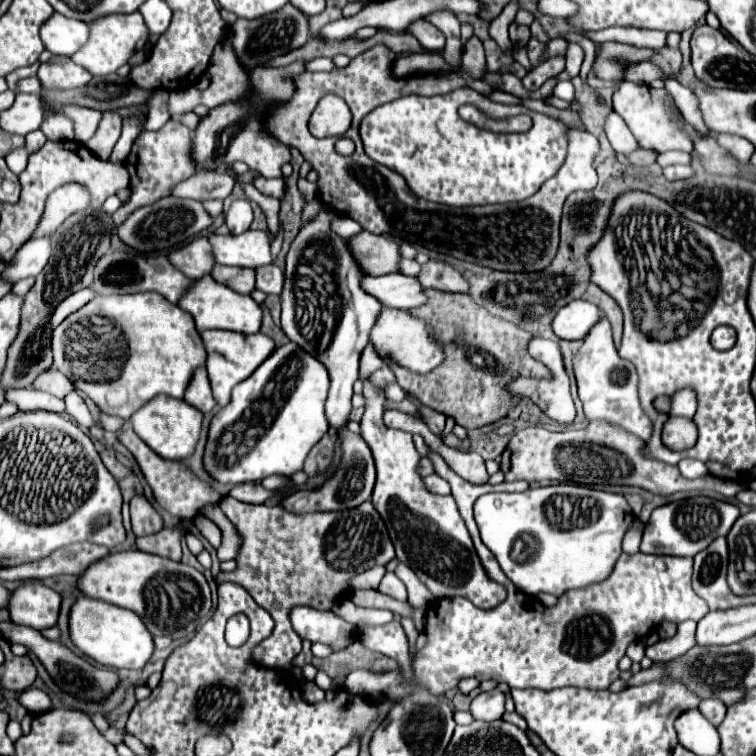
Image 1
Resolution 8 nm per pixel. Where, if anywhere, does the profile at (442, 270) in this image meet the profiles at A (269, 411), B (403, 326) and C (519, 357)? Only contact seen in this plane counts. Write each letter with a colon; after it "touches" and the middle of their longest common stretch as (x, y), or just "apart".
A: apart
B: apart
C: touches (446, 291)

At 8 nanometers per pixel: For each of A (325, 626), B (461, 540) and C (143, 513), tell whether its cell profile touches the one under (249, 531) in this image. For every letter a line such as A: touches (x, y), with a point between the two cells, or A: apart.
A: touches (309, 607)
B: touches (385, 526)
C: apart

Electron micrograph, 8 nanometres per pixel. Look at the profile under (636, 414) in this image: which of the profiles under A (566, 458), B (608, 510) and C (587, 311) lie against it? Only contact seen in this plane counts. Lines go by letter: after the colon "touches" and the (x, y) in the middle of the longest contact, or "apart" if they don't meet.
A: touches (620, 428)
B: apart
C: touches (592, 327)

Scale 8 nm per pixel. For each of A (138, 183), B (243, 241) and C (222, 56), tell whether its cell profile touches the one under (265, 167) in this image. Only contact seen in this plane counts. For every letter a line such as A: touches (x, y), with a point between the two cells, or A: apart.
A: touches (190, 152)
B: apart
C: touches (236, 100)

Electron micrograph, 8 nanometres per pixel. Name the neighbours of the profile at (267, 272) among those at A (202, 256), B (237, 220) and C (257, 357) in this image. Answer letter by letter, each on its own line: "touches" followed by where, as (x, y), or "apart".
A: apart
B: apart
C: apart

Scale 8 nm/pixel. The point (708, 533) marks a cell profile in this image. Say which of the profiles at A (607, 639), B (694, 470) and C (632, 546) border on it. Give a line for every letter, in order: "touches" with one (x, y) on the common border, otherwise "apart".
A: touches (665, 554)
B: apart
C: touches (641, 538)

